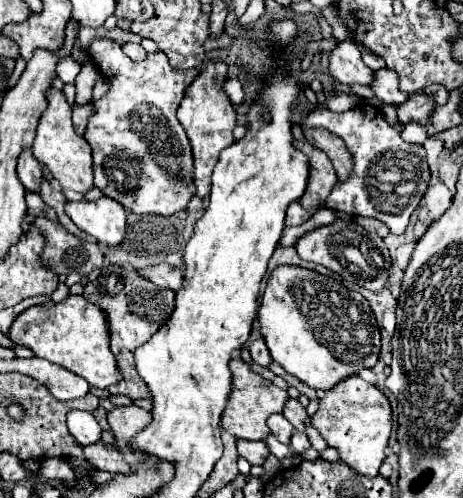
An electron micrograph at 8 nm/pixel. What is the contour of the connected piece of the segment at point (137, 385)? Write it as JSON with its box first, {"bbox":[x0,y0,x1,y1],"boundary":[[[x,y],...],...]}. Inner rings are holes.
{"bbox":[84,266,174,400],"boundary":[[[104,266],[94,280],[84,286],[84,298],[100,306],[110,318],[110,350],[116,356],[116,364],[122,372],[122,380],[108,388],[110,394],[124,394],[132,400],[150,398],[146,384],[140,380],[134,368],[134,350],[152,338],[152,332],[168,320],[174,308],[174,292],[168,288],[158,288],[136,270],[116,270],[116,266]]]}

